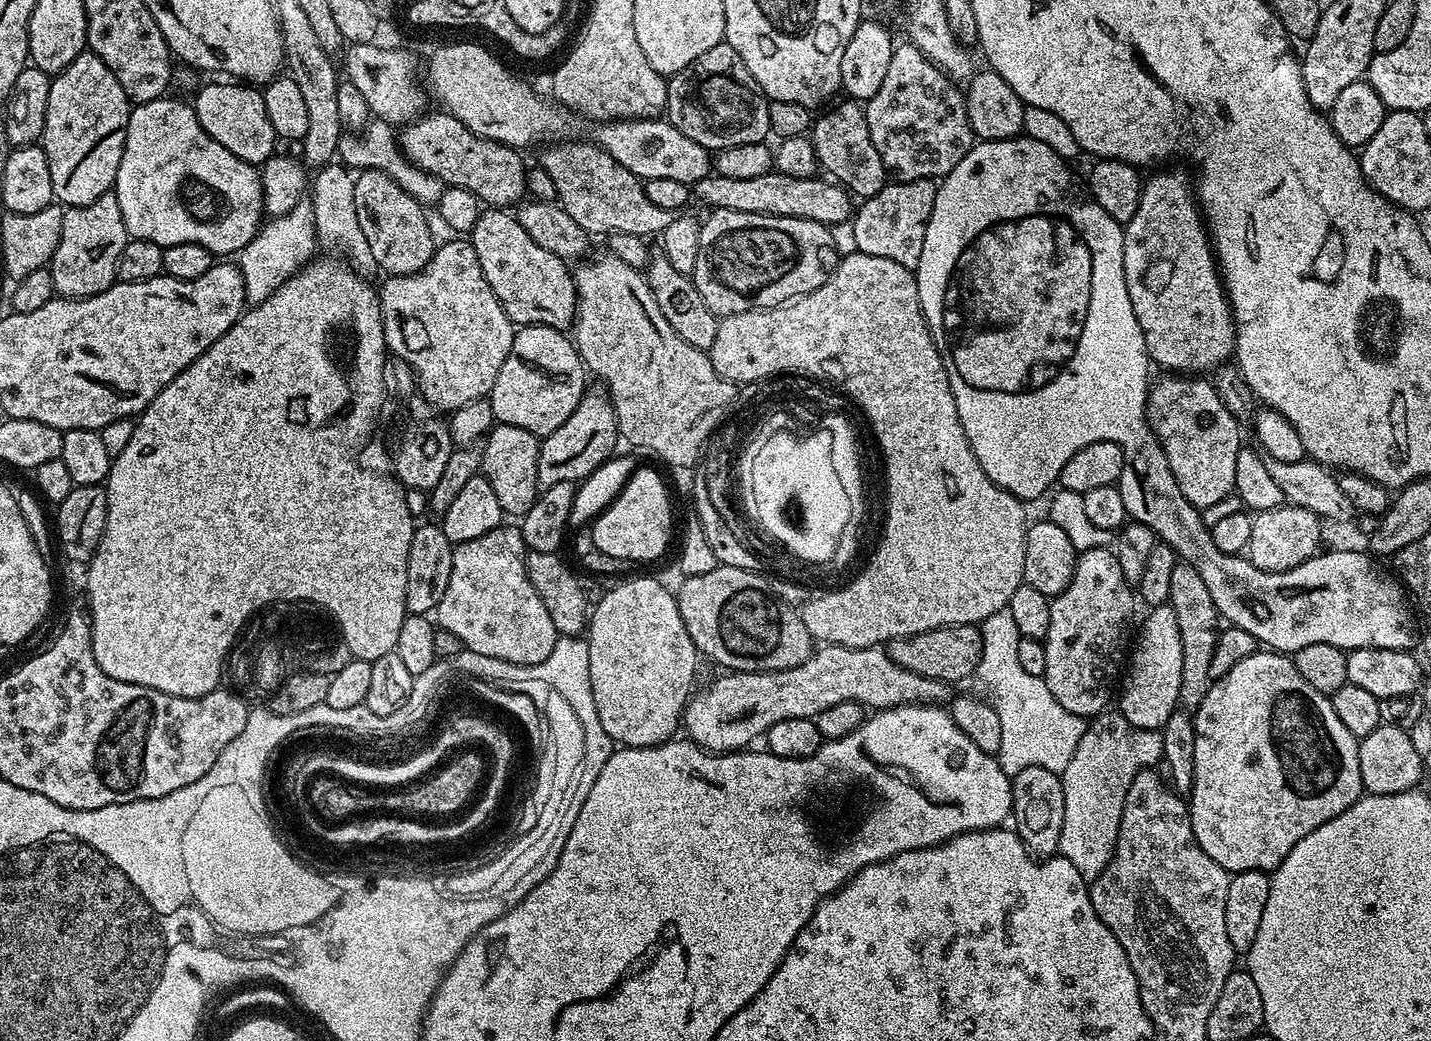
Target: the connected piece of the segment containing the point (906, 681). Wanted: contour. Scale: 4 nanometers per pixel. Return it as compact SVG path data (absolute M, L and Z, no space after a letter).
M837 644L820 646L812 653L812 657L802 666L787 668L781 672L733 672L720 674L713 682L712 688L704 692L704 696L693 695L689 699L682 717L682 728L687 739L701 746L712 754L727 754L747 749L751 740L765 735L774 722L782 722L786 718L815 718L822 710L830 706L838 706L843 700L855 700L861 706L879 710L896 708L899 704L934 704L939 705L944 696L945 681L931 680L922 674L914 674L898 662L888 657L883 647L874 648L843 648Z

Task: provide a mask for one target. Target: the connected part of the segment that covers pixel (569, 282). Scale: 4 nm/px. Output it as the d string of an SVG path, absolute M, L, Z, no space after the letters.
M508 210L481 211L478 222L470 233L470 242L490 290L506 310L513 325L541 324L568 330L574 324L574 280L570 268L550 250L542 250Z

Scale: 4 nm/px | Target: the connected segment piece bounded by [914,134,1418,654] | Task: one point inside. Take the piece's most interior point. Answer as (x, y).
(1043, 354)

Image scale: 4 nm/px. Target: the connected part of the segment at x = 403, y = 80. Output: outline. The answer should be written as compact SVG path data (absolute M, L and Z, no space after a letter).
M370 43L353 44L343 53L344 66L348 70L346 80L362 92L371 115L376 120L385 120L388 124L396 124L395 126L403 126L425 111L425 89L422 87L421 77L420 80L416 77L416 60L404 51L399 47L379 48L378 45Z

